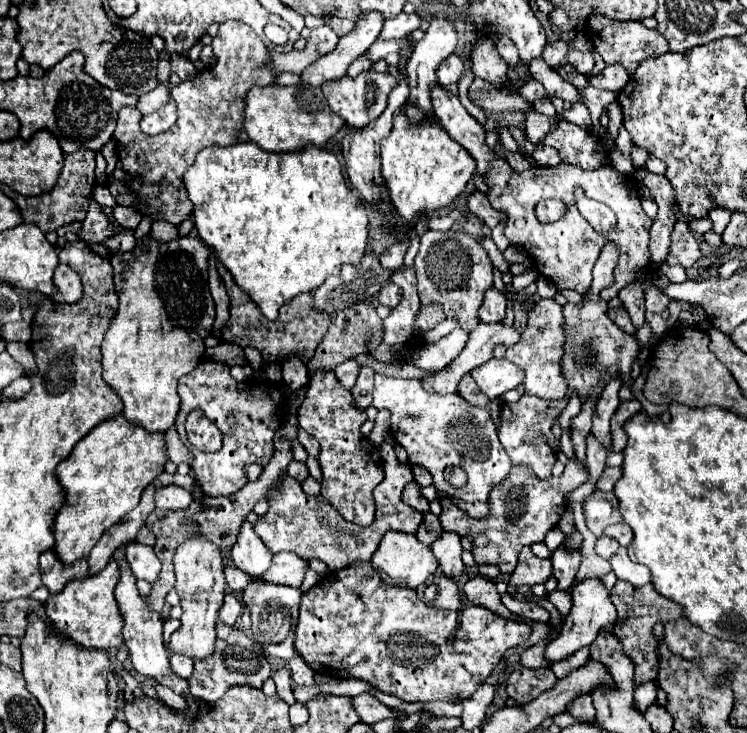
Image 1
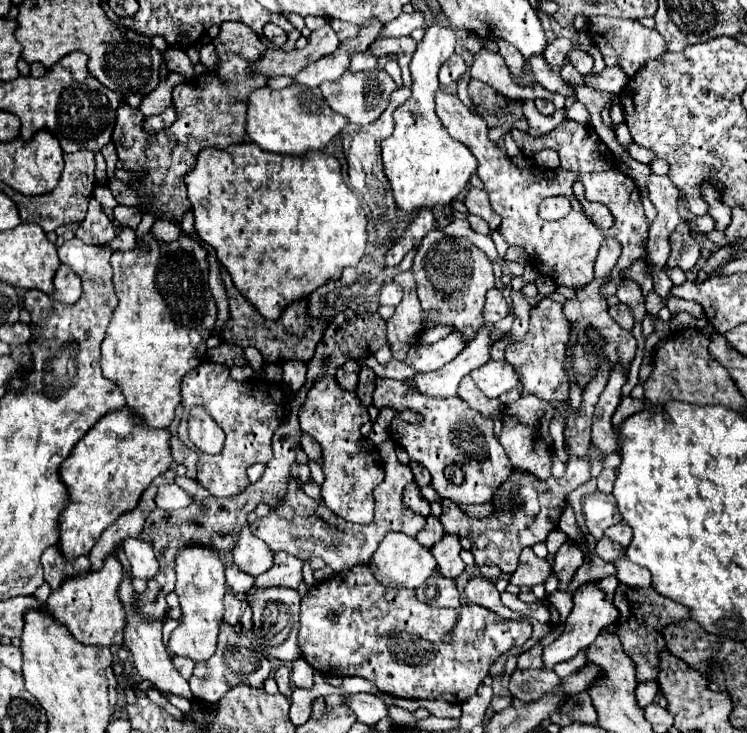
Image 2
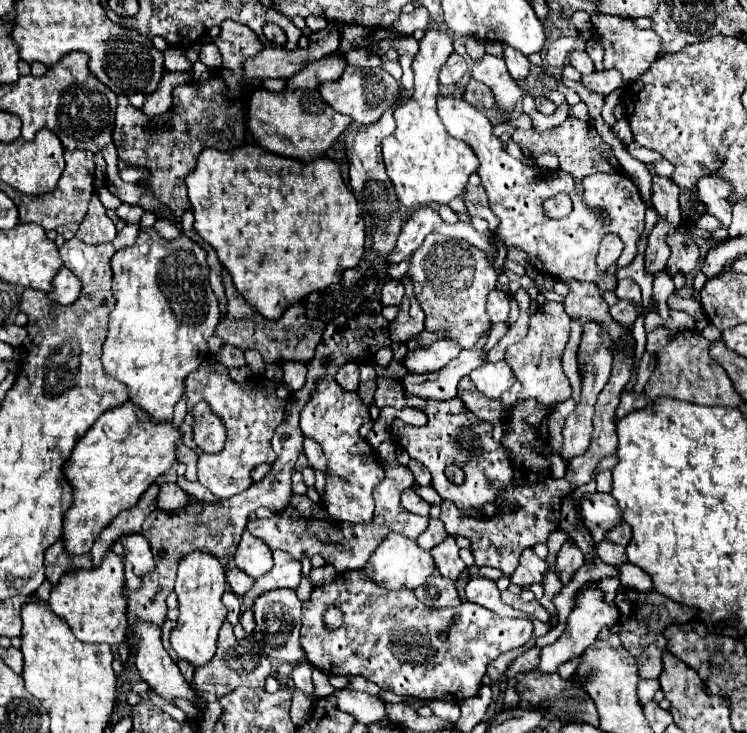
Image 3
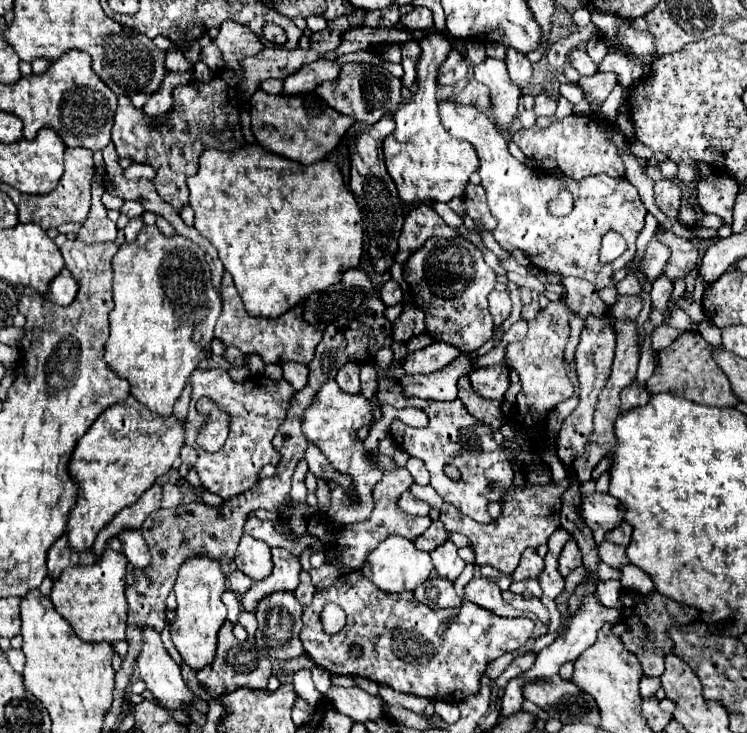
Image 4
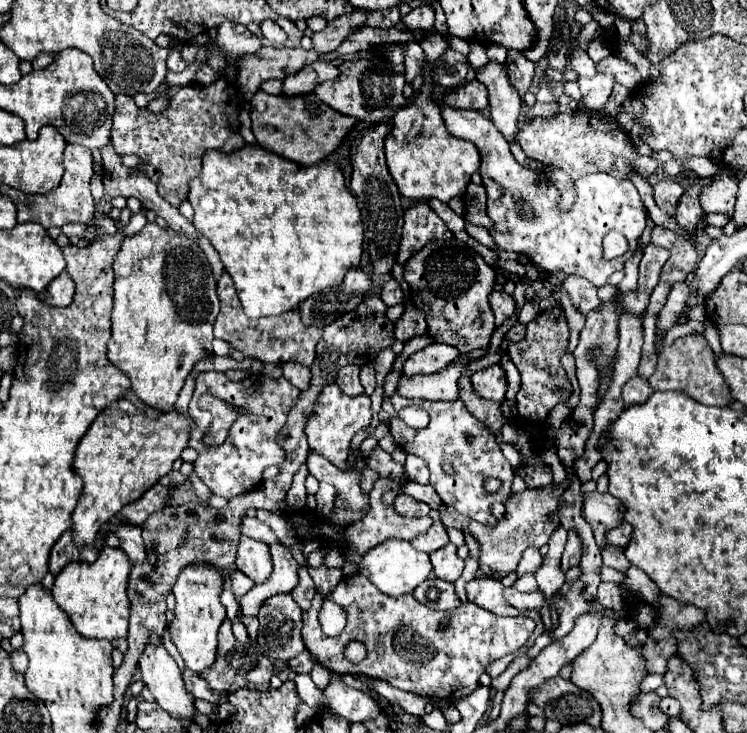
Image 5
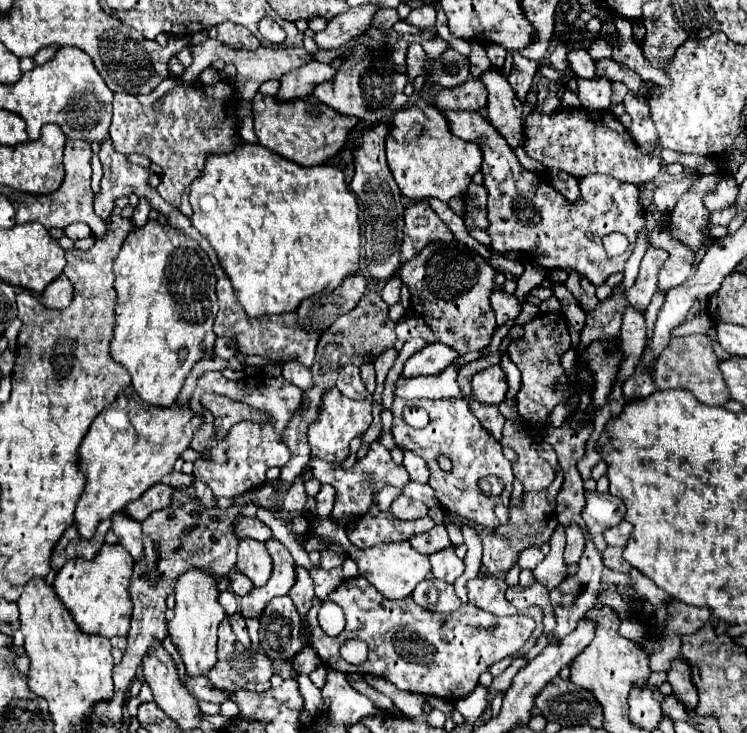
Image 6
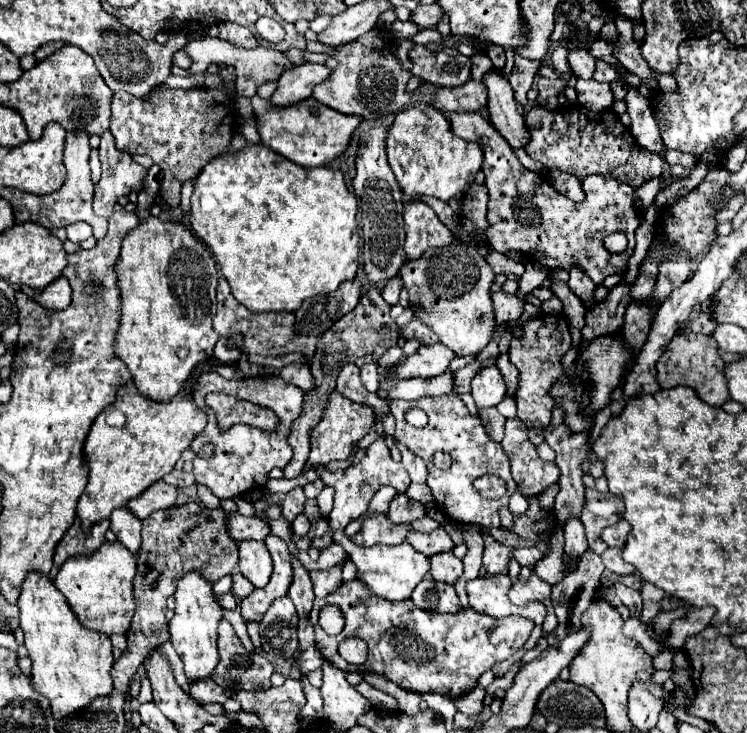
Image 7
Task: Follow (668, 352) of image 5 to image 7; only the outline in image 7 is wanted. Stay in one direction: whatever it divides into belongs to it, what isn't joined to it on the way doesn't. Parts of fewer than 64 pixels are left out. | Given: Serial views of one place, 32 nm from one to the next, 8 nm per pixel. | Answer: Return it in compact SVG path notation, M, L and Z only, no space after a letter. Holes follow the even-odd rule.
M704 334L674 336L672 342L668 344L668 348L664 350L664 356L660 356L660 360L656 364L658 380L660 380L662 388L690 386L710 406L724 406L724 402L730 400L724 366L726 366L726 362L718 354L716 340L712 336L704 336Z

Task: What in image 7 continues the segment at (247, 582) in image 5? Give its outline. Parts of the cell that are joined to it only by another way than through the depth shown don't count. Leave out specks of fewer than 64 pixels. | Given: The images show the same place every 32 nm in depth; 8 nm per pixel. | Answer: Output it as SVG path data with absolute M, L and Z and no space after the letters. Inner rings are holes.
M234 574L232 576L232 592L234 592L234 596L238 596L238 598L246 598L252 590L254 590L254 586L242 576L242 574Z

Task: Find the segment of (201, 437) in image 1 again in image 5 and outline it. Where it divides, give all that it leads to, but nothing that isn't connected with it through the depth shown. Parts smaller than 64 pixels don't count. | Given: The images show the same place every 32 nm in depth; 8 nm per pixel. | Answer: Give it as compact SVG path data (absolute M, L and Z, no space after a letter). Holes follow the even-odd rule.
M210 394L200 396L198 406L200 406L202 410L208 410L208 412L212 414L212 418L214 418L212 424L210 424L210 432L206 434L204 442L206 442L210 448L216 448L216 446L220 446L220 444L226 440L228 430L230 430L230 426L238 420L240 412L236 412L236 406L226 404L224 400L220 400L220 398L216 398L216 396L210 396Z

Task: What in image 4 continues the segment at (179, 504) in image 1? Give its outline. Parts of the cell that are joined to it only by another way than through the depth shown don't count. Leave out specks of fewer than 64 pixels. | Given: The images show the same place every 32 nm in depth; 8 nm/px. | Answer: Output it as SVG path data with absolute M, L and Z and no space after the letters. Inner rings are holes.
M164 484L164 504L162 508L174 508L178 506L182 494L180 494L180 488L174 486L174 484Z

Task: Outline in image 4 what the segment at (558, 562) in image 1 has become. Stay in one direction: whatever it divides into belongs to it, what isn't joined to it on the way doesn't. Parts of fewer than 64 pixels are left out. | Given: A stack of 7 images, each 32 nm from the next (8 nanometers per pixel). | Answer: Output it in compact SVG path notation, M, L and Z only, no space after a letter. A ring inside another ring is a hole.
M570 538L560 554L560 572L562 576L566 576L570 570L578 568L582 564L582 556L580 556L580 548L578 542L574 538Z

